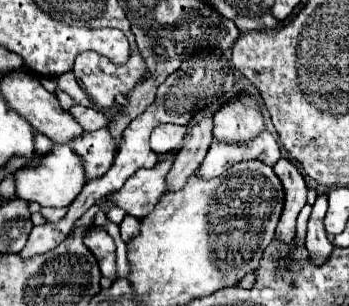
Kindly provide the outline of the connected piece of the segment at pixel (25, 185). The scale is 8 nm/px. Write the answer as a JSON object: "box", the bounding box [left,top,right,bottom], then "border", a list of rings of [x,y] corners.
{"box":[16,145,86,207],"border":[[[54,145],[40,165],[16,173],[16,195],[24,201],[36,201],[42,207],[68,207],[86,185],[86,171],[82,159],[68,145]]]}

